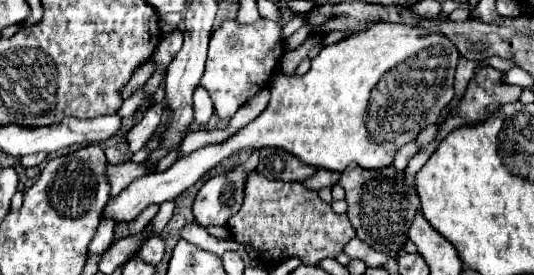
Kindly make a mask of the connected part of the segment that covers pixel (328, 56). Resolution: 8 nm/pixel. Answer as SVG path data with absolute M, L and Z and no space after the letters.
M373 24L369 30L353 32L345 36L341 42L325 46L313 60L311 70L305 76L285 76L279 74L277 80L269 86L271 102L265 112L233 134L229 140L213 146L205 146L195 150L189 156L177 158L177 162L157 174L149 174L133 180L119 196L111 198L105 206L103 218L113 222L131 222L141 214L149 204L161 204L165 200L175 200L181 192L191 188L199 178L203 178L215 164L223 158L245 150L245 148L283 148L295 154L305 164L327 168L333 172L343 172L347 164L355 162L361 168L383 168L393 162L395 152L405 146L409 140L415 140L419 132L435 124L443 106L447 106L453 98L453 76L457 68L459 52L435 28L421 28L409 24Z

